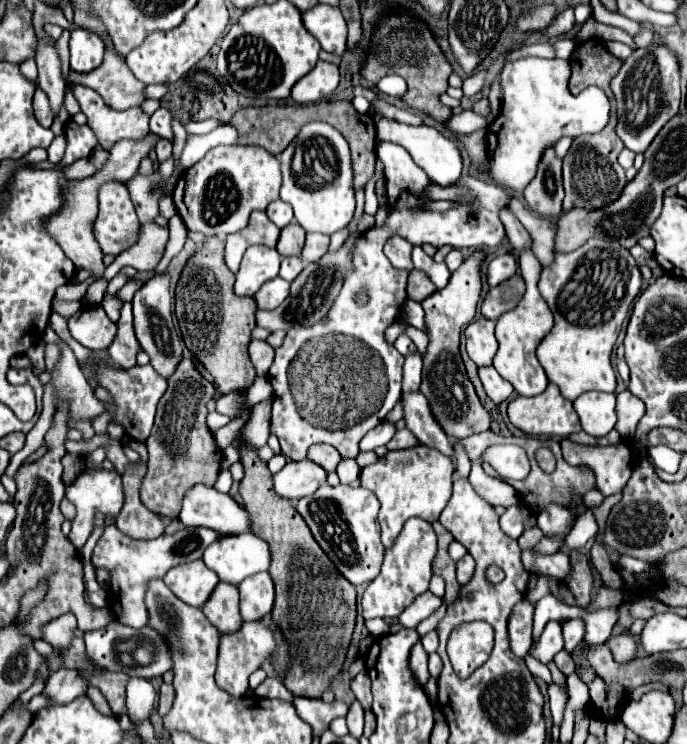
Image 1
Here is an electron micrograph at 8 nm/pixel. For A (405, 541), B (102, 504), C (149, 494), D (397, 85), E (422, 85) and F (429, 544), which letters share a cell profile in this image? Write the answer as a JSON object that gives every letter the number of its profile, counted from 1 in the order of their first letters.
{"A":1,"B":2,"C":3,"D":4,"E":5,"F":1}

